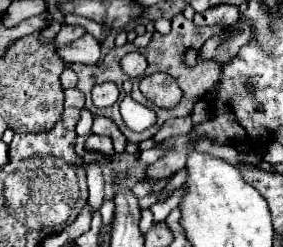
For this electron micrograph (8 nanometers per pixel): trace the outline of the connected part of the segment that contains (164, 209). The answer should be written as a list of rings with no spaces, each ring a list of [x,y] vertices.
[[[183,187],[177,189],[175,193],[173,193],[172,197],[168,198],[166,201],[153,204],[151,206],[151,211],[153,213],[154,222],[158,223],[165,221],[172,209],[176,206],[179,206],[182,195],[184,195]]]

